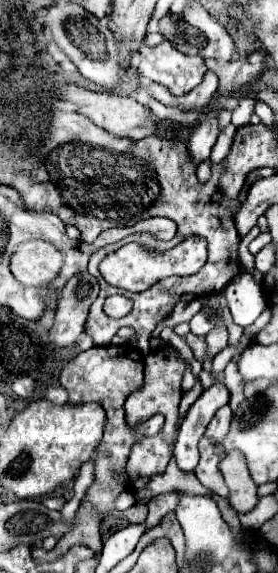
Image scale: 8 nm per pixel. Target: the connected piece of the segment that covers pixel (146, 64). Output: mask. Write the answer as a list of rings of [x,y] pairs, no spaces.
[[[167,40],[155,48],[141,46],[139,54],[141,54],[139,76],[159,82],[179,96],[201,84],[207,72],[203,58],[183,54]]]

